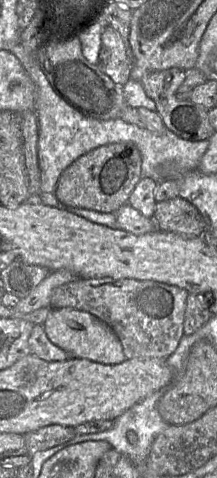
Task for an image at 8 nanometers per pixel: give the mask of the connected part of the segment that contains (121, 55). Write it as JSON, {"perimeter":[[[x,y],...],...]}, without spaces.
{"perimeter":[[[105,27],[101,36],[98,67],[116,84],[125,85],[130,79],[132,57],[121,35],[112,27]]]}

